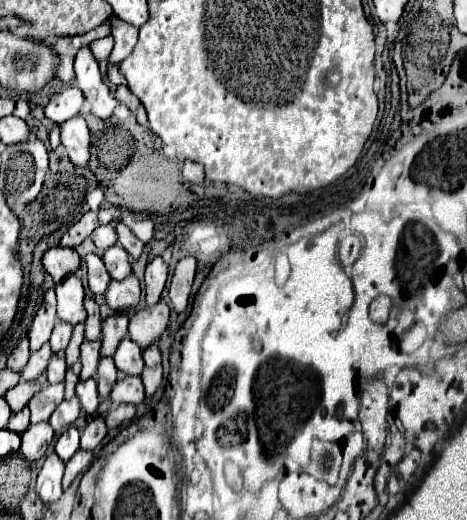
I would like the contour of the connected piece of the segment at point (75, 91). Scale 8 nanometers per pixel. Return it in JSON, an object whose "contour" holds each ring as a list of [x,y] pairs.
{"contour":[[[67,87],[65,91],[51,97],[51,101],[45,107],[45,117],[53,123],[65,123],[69,117],[75,117],[81,113],[81,107],[85,103],[85,97],[79,87]]]}

